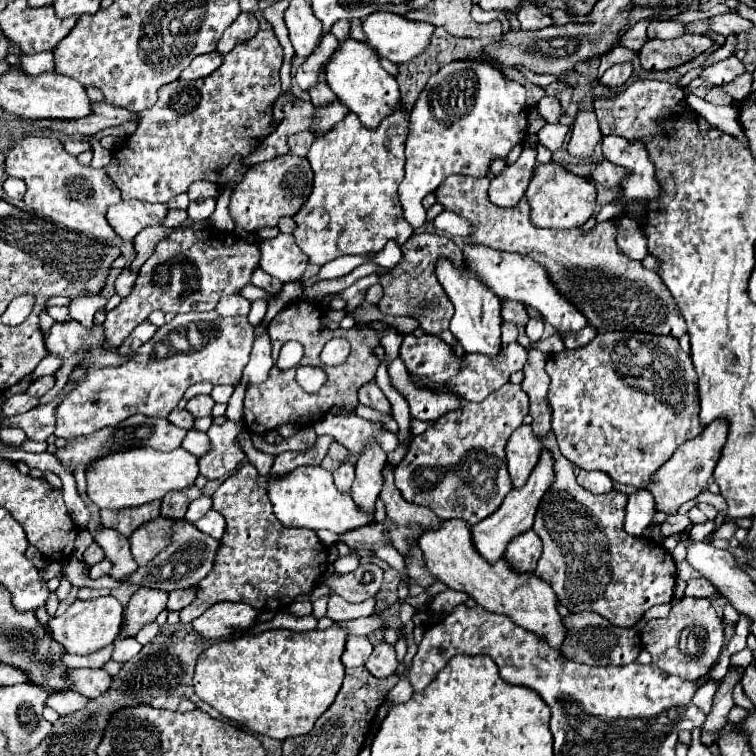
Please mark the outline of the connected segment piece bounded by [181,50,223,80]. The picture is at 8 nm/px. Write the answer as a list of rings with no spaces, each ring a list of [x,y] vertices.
[[[209,52],[209,54],[201,54],[197,56],[189,68],[185,68],[185,72],[181,72],[181,78],[185,80],[195,80],[195,78],[205,78],[209,76],[213,70],[217,70],[223,64],[223,56],[219,52]]]

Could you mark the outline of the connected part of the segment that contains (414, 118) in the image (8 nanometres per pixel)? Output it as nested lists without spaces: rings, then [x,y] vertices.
[[[457,60],[457,62],[449,62],[445,66],[439,68],[439,72],[435,72],[427,86],[423,88],[423,92],[419,94],[413,110],[411,110],[411,118],[409,118],[409,136],[407,136],[407,146],[405,146],[405,156],[407,156],[407,162],[405,162],[405,178],[403,182],[399,184],[399,200],[401,200],[401,208],[403,208],[403,216],[405,220],[413,226],[413,228],[419,228],[425,224],[425,208],[421,206],[421,200],[429,194],[429,192],[435,192],[443,182],[445,182],[445,176],[453,176],[453,174],[463,174],[463,176],[475,176],[475,178],[483,178],[487,176],[487,170],[489,170],[489,164],[495,160],[495,158],[505,158],[511,148],[515,144],[519,144],[521,140],[525,140],[527,136],[527,106],[525,106],[525,88],[517,82],[511,82],[507,78],[503,78],[503,74],[491,66],[491,64],[477,64],[477,62],[471,62],[471,60]]]

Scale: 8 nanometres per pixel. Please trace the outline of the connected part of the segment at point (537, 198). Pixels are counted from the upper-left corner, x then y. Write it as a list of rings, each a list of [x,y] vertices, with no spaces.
[[[549,162],[549,164],[539,164],[535,170],[533,180],[529,182],[529,188],[525,192],[529,204],[531,204],[531,220],[533,224],[541,228],[557,228],[557,230],[567,230],[567,228],[579,228],[583,226],[595,210],[595,186],[587,178],[575,176],[567,170],[563,170],[559,164]]]

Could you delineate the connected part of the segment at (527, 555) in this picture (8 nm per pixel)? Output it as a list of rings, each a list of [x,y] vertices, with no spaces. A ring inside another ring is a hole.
[[[529,530],[525,532],[525,536],[517,536],[517,540],[509,544],[505,552],[505,562],[515,572],[529,574],[535,570],[539,556],[541,556],[541,540],[533,530]]]

